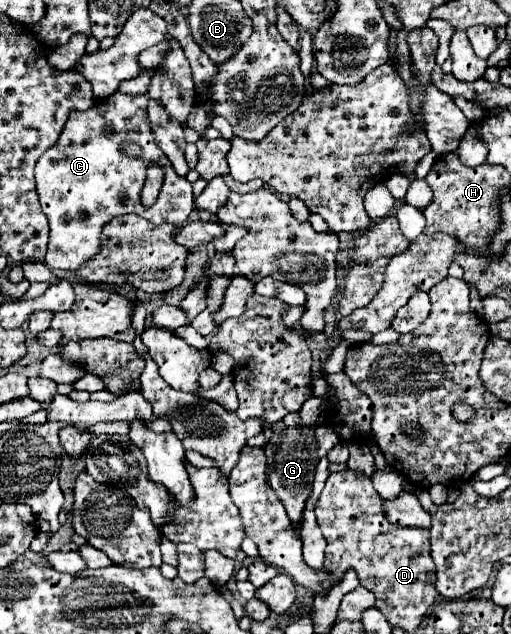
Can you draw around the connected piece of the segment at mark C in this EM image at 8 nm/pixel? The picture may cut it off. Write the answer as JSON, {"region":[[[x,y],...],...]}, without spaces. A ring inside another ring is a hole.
{"region":[[[172,39],[172,51],[166,55],[166,61],[174,63],[174,65],[168,65],[168,73],[172,73],[172,77],[164,75],[162,71],[156,71],[144,95],[114,93],[108,99],[96,101],[94,107],[86,111],[72,111],[56,145],[50,147],[38,159],[36,191],[40,197],[42,209],[50,221],[50,243],[44,259],[50,269],[74,271],[82,263],[90,261],[92,255],[98,255],[102,227],[118,215],[144,213],[144,219],[148,219],[154,225],[174,223],[178,227],[184,225],[186,219],[190,217],[194,207],[192,185],[188,183],[188,179],[180,177],[172,169],[172,163],[168,161],[168,157],[164,157],[164,153],[156,145],[148,125],[148,113],[146,113],[148,101],[158,99],[158,101],[164,101],[164,109],[176,121],[184,123],[192,111],[192,105],[196,103],[196,91],[194,91],[188,59],[184,57],[184,51],[174,39]],[[126,141],[140,143],[144,149],[144,157],[130,159],[122,155],[120,147]],[[148,161],[156,161],[166,173],[160,197],[150,209],[146,209],[140,203],[140,191],[144,187]],[[124,193],[128,193],[126,205],[122,203]],[[76,233],[84,233],[84,241],[80,241],[80,235]]]}

